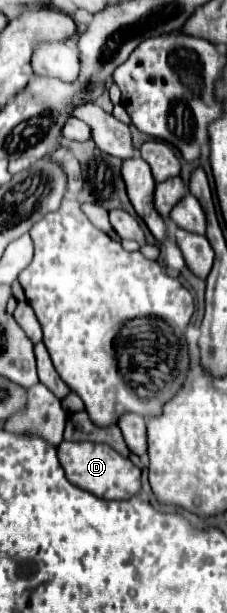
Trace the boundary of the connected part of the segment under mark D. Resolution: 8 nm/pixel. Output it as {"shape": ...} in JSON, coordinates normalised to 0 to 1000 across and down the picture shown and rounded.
{"shape":[[[264,723],[256,749],[308,788],[432,808],[441,814],[581,814],[617,804],[617,765],[458,723]]]}

